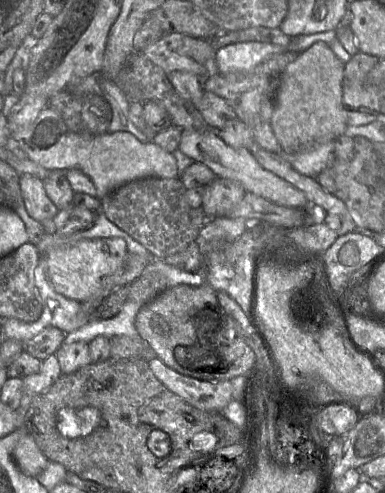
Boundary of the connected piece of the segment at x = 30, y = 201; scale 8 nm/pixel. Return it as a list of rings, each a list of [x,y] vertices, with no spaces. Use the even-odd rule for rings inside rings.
[[[20,174],[20,188],[28,214],[38,222],[54,218],[58,208],[49,199],[44,181],[30,174]]]

